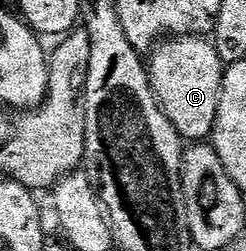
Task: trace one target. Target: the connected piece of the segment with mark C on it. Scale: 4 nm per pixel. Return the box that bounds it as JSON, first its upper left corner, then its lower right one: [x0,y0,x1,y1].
[147,35,226,143]

